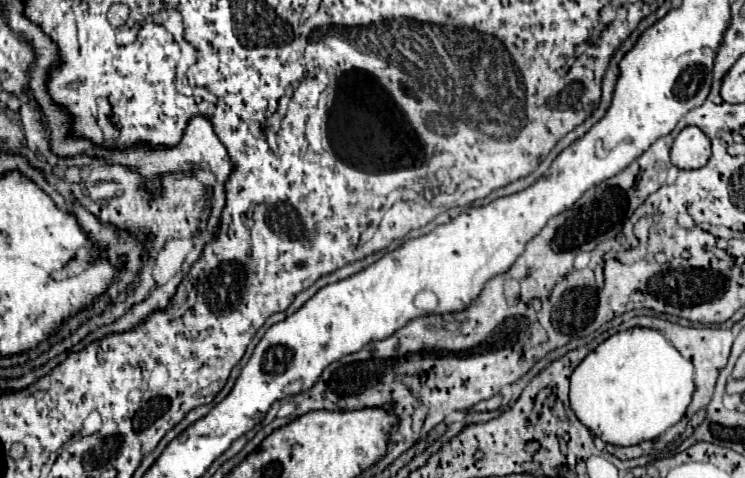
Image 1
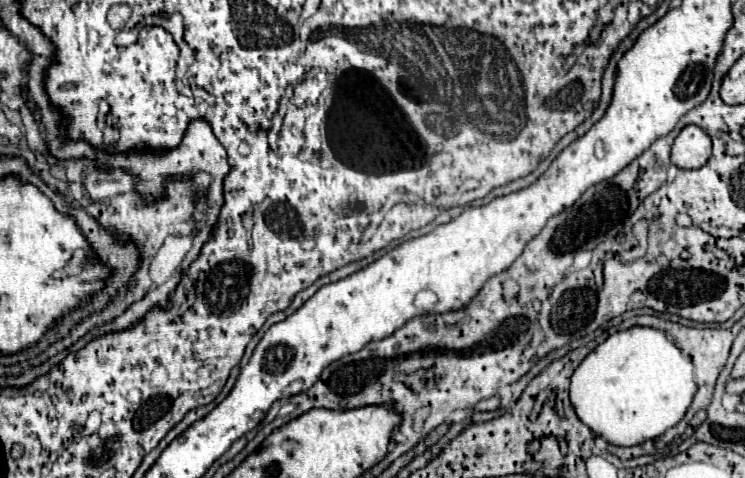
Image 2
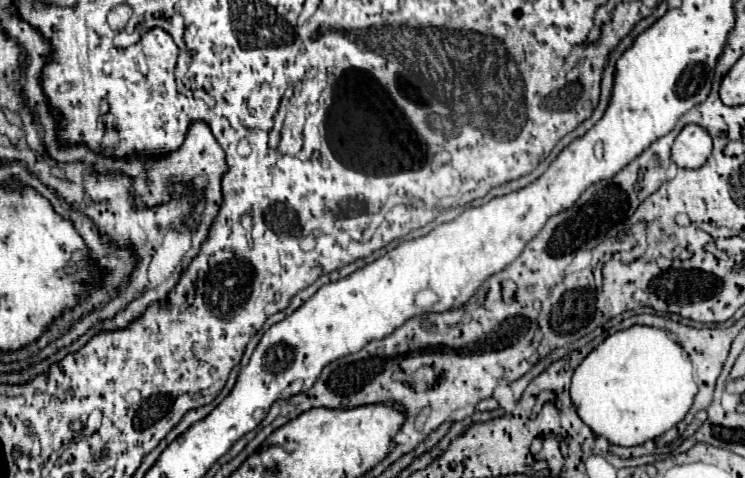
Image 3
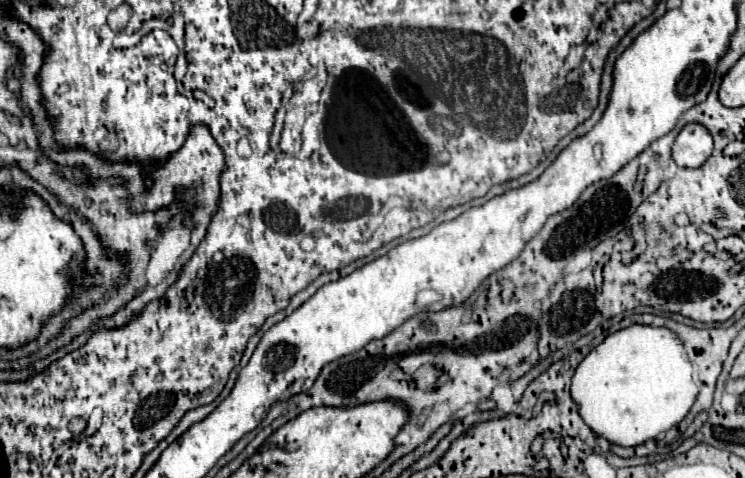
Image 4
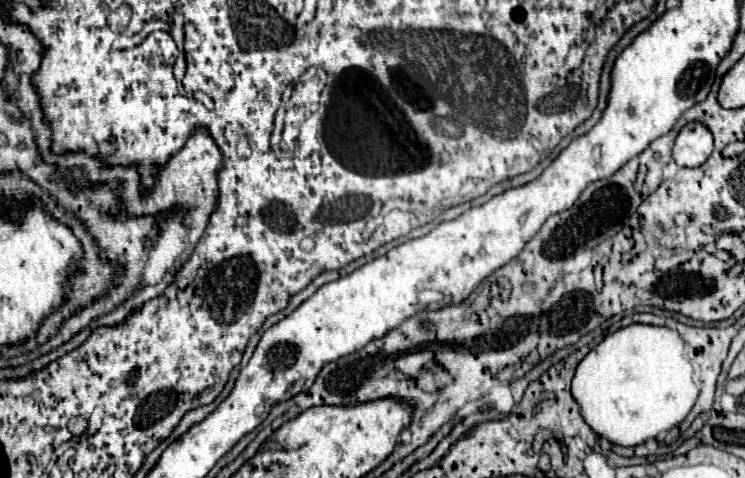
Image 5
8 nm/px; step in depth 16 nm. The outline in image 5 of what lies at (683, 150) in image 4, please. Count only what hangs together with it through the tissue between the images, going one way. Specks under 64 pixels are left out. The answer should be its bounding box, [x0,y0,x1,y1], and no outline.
[674,122,714,168]

